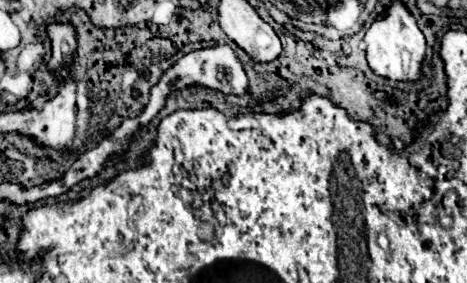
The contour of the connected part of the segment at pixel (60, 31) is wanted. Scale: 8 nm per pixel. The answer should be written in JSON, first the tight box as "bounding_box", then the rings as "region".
{"bounding_box":[48,24,76,70],"region":[[[50,24],[48,34],[52,40],[52,60],[48,64],[50,70],[58,68],[62,62],[70,62],[76,52],[76,32],[70,24]]]}

